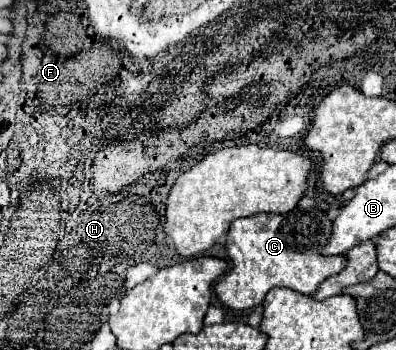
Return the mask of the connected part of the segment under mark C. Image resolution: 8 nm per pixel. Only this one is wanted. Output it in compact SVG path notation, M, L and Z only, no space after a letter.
M293 209L283 215L259 213L235 219L227 233L227 253L231 269L217 281L215 291L223 305L231 309L253 309L273 287L287 287L313 295L317 285L339 273L347 265L345 255L323 255L321 249L331 239L333 221L317 209Z

